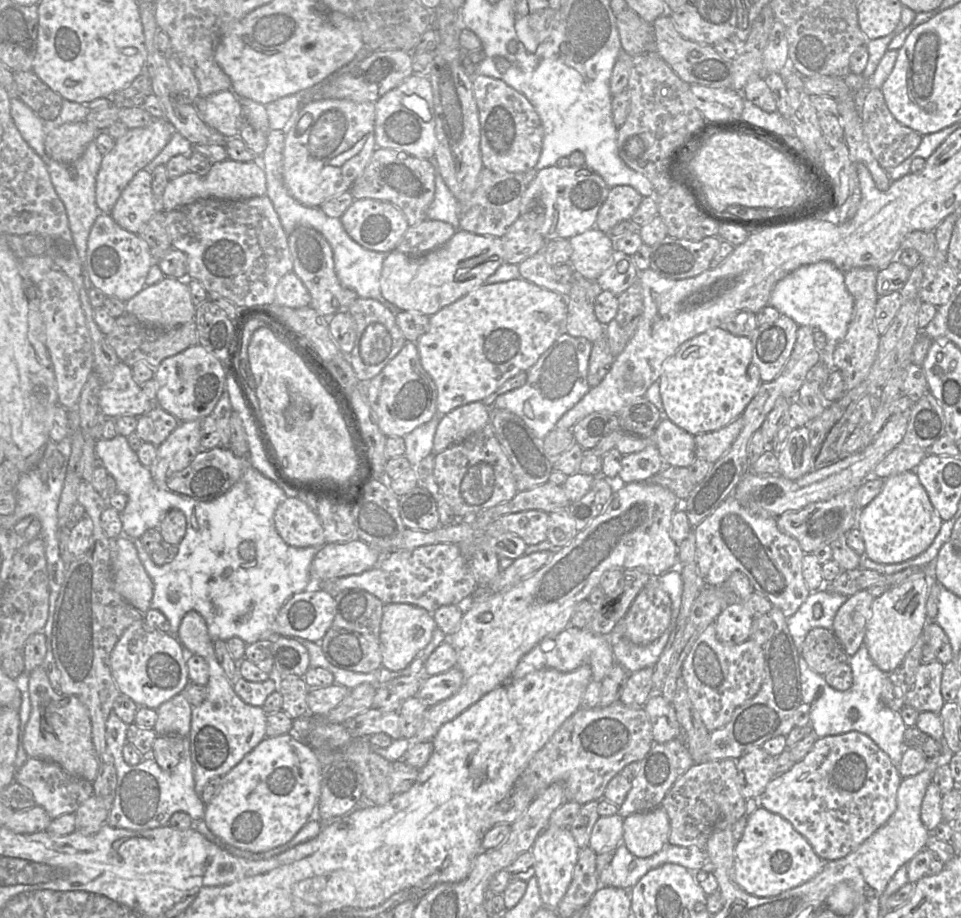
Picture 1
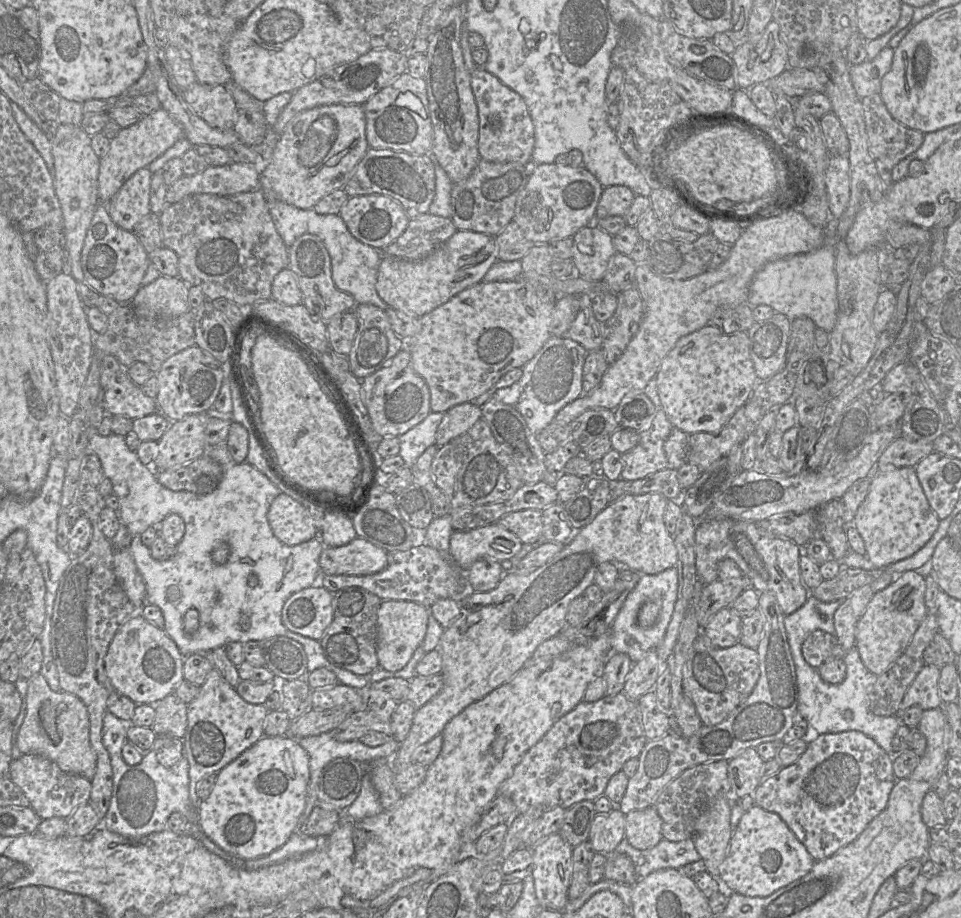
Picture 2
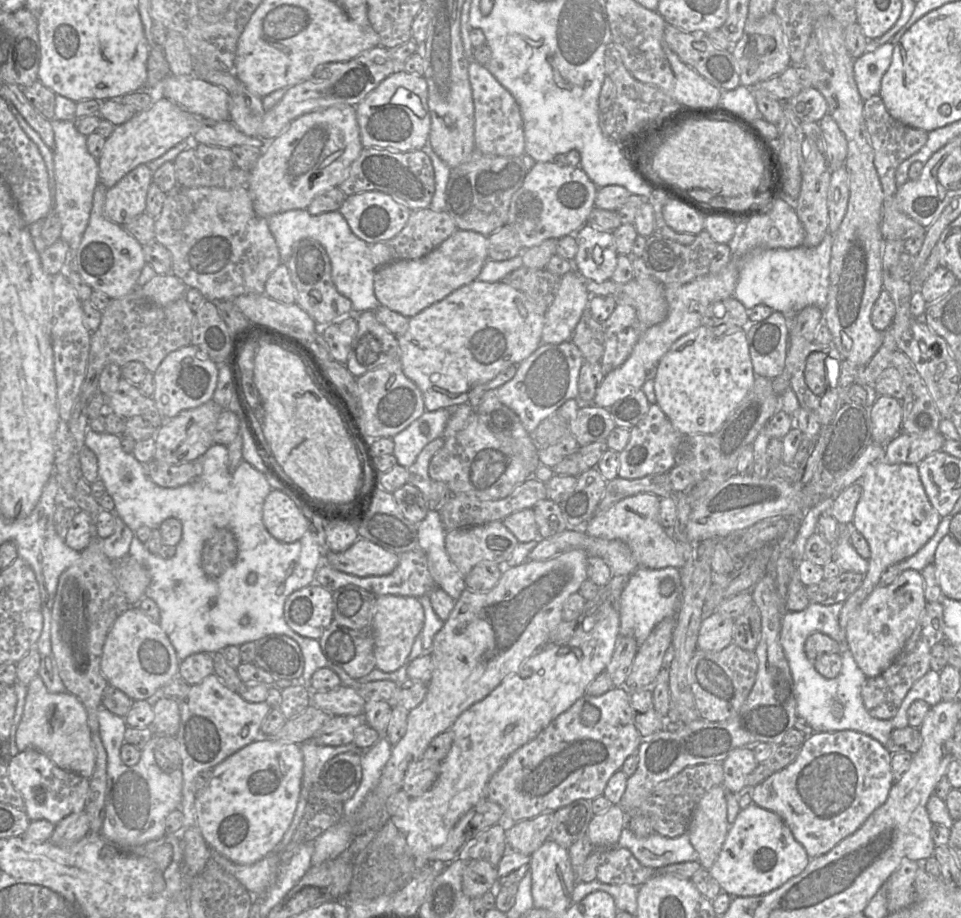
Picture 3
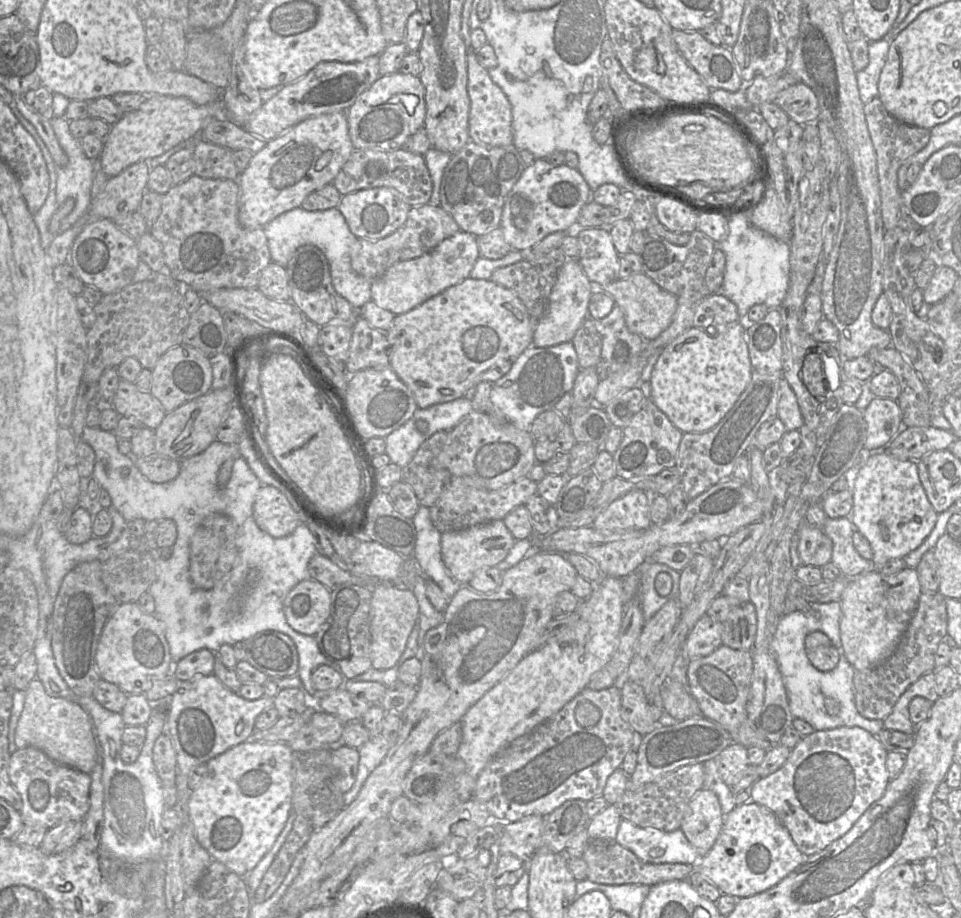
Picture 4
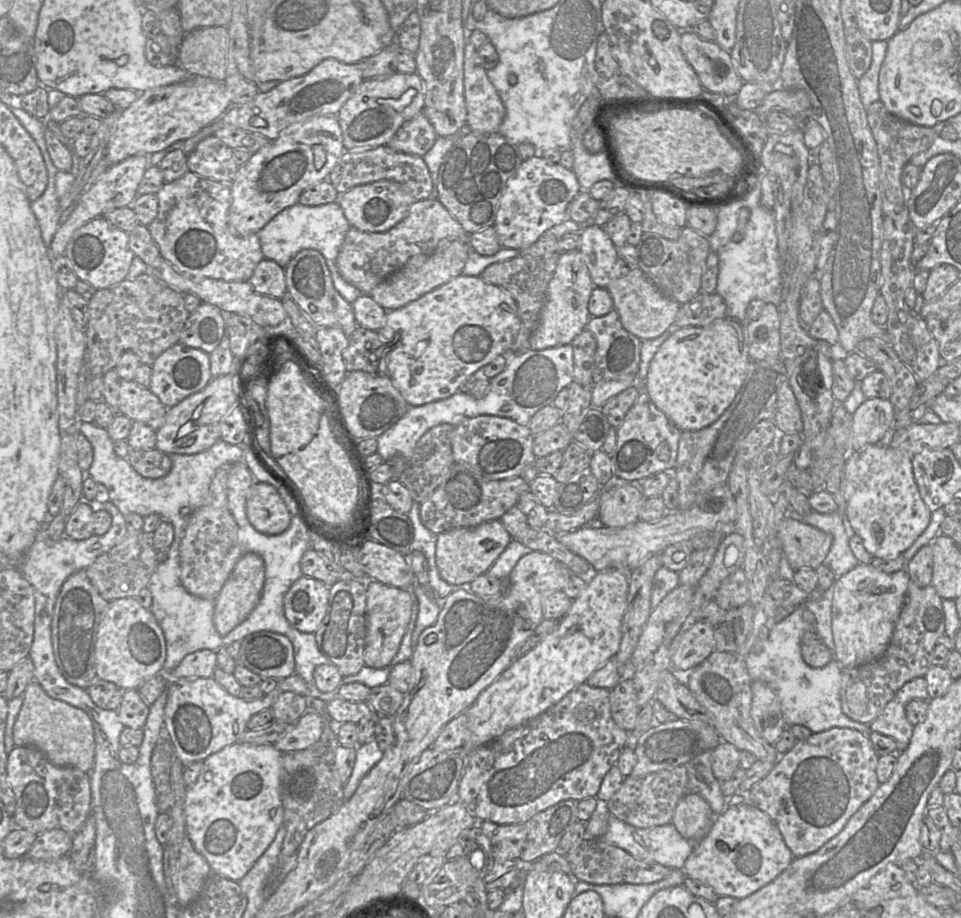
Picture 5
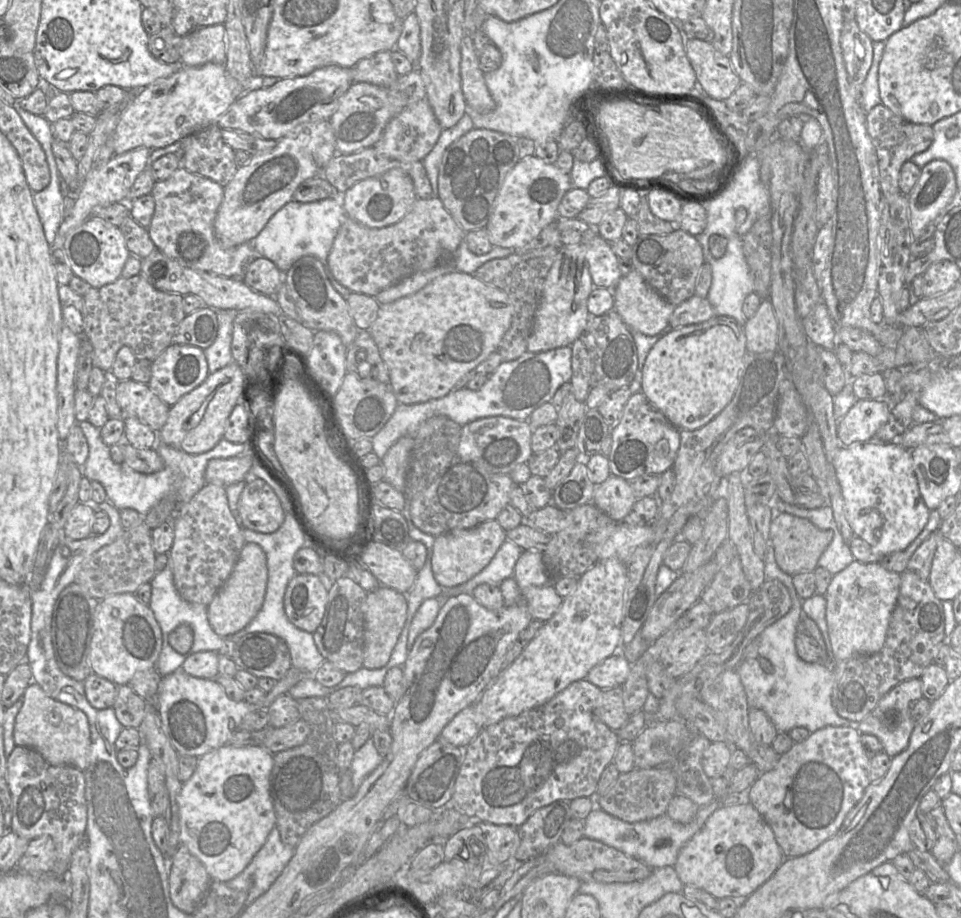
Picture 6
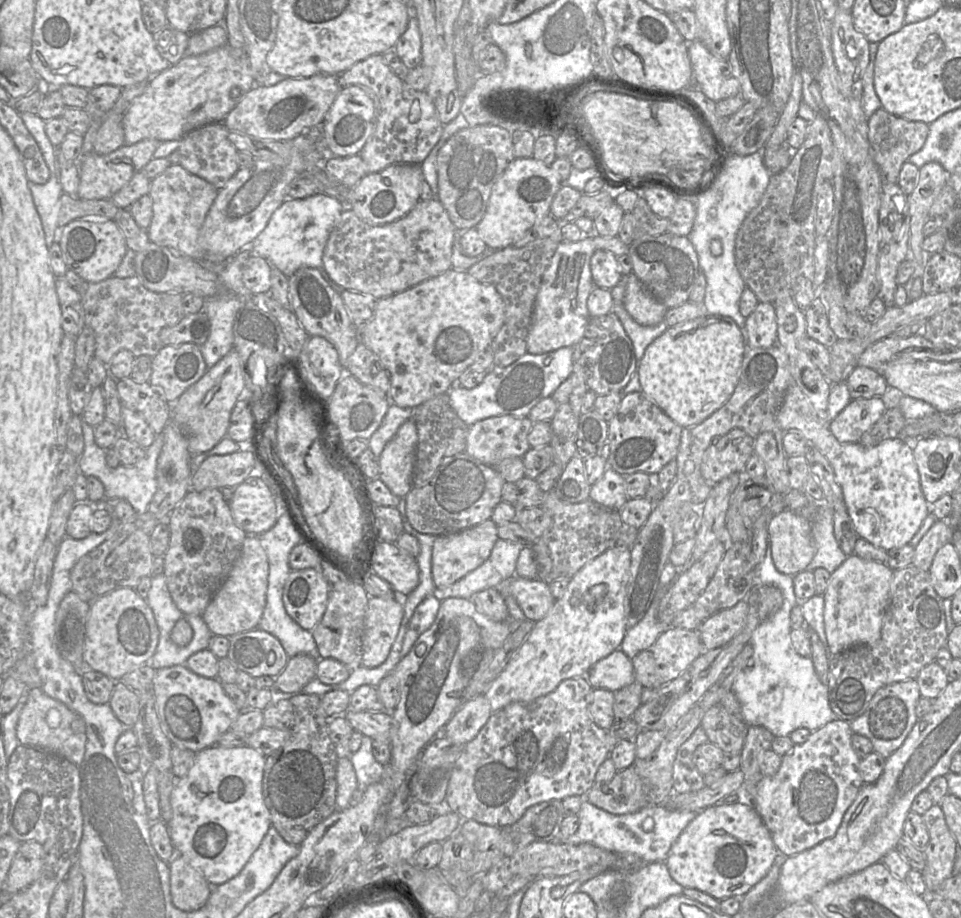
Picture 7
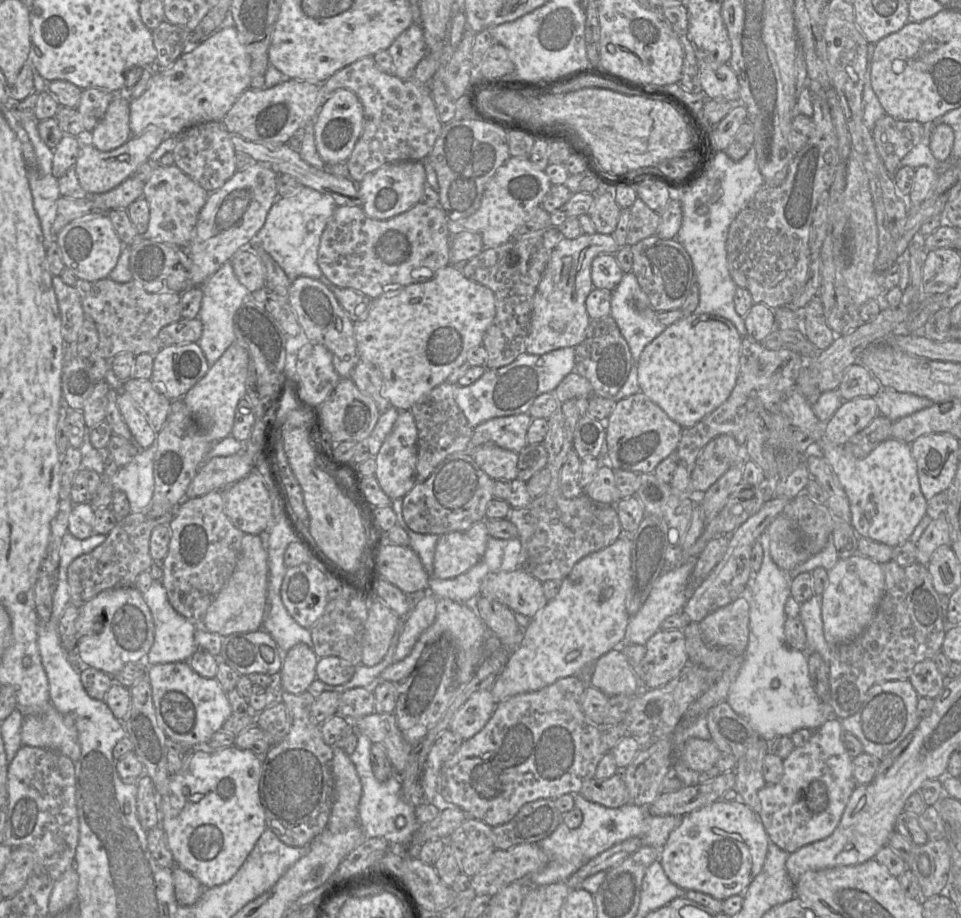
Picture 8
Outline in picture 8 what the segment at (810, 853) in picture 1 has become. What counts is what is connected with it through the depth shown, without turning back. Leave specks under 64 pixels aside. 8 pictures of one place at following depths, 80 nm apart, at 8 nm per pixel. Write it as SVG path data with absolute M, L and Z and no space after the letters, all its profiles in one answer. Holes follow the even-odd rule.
M719 799L682 817L681 824L674 829L659 852L659 861L669 880L685 891L692 890L708 894L721 901L742 895L761 871L768 852L769 836L750 807L741 800Z

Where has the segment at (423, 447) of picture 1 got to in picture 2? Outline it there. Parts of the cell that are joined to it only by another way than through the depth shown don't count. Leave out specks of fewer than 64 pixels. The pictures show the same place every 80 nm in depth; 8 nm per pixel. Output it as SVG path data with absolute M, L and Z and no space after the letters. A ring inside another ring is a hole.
M430 412L427 417L400 435L399 454L405 466L411 467L418 457L431 445L435 444L435 435L445 412Z

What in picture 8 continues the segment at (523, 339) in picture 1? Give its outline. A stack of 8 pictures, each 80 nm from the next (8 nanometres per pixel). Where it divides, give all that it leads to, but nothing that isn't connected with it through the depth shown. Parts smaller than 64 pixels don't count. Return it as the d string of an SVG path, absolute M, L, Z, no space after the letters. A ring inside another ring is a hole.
M448 264L437 270L428 281L409 284L371 300L366 317L353 322L358 356L380 370L382 395L390 406L397 410L410 410L424 394L445 382L451 372L466 361L471 350L482 345L483 335L495 313L494 293L466 278L459 267Z

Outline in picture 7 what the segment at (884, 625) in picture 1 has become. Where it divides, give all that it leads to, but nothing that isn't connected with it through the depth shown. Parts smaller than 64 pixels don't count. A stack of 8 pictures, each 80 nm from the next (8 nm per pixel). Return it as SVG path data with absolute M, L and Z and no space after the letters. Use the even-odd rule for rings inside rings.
M852 554L831 574L824 597L824 627L830 653L839 654L856 645L870 645L879 640L884 614L890 601L893 570L885 563L868 561Z

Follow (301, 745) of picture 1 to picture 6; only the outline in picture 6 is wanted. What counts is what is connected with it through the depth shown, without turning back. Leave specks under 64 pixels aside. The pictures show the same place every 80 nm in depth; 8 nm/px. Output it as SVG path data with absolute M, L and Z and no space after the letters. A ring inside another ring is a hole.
M223 745L199 757L197 767L189 780L183 783L177 797L180 819L180 845L185 845L191 854L197 857L205 866L211 880L227 882L238 876L251 862L255 854L266 842L269 833L276 826L276 815L270 794L270 774L273 768L273 753L262 746L235 747Z

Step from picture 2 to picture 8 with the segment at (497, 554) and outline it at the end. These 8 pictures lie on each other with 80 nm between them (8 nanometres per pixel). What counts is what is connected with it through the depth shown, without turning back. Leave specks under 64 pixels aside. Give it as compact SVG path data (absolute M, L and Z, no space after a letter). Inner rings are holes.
M484 520L465 531L440 535L435 547L432 576L452 579L467 572L483 557L489 537Z

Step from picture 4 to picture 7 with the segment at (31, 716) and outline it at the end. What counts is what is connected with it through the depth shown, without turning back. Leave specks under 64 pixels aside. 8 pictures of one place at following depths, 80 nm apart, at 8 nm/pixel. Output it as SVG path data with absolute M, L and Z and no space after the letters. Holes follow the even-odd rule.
M33 688L27 692L16 734L21 745L47 750L77 766L84 759L87 736L83 718L62 702L46 695L41 688Z

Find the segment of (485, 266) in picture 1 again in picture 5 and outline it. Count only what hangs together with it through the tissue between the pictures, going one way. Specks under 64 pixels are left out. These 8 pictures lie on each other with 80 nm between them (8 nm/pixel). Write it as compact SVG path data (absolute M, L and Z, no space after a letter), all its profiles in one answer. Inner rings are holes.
M444 238L431 253L410 257L402 268L374 287L369 295L386 311L401 308L462 274L470 249L468 241Z

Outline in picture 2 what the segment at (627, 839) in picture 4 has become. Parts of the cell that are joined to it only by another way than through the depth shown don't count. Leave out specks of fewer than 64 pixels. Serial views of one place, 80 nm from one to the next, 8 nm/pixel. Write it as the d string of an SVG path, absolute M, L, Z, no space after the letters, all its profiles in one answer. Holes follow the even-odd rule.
M624 837L613 854L627 855L633 862L639 879L658 870L679 869L701 859L693 839L672 842L662 838L656 846L638 850Z

